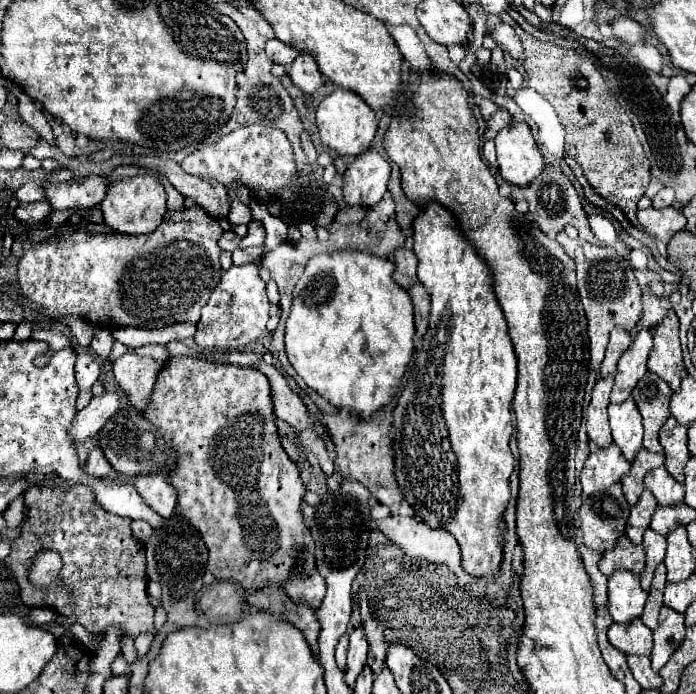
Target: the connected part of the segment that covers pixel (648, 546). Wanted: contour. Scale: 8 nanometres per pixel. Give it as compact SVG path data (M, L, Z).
M648 528L648 530L644 532L644 542L642 542L642 546L644 546L644 550L646 550L646 568L644 568L644 572L640 574L640 580L642 580L642 588L648 590L656 566L664 560L664 554L666 554L666 538Z

